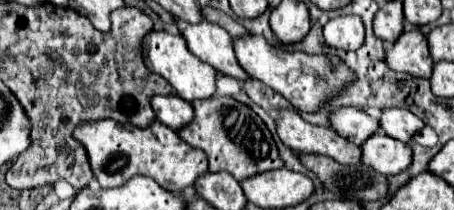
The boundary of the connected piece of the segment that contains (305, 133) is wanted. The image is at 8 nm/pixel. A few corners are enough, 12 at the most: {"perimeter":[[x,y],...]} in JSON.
{"perimeter":[[278,110],[280,140],[298,154],[360,162],[360,146],[294,110]]}

